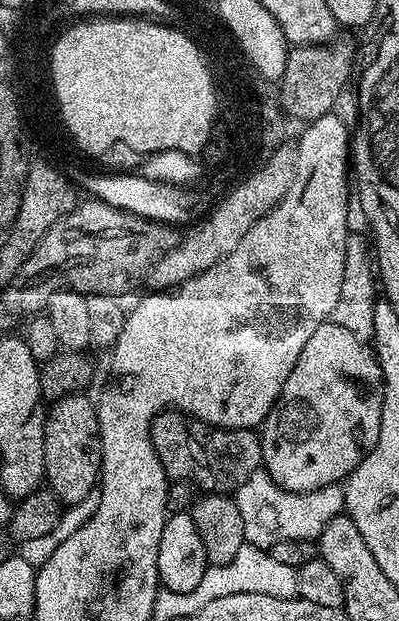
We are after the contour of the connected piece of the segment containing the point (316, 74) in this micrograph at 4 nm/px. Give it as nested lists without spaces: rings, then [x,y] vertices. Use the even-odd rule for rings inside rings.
[[[340,38],[320,46],[293,47],[287,53],[280,79],[281,109],[287,115],[290,113],[299,118],[302,124],[315,122],[335,109],[334,105],[354,70],[354,46],[348,39]]]

